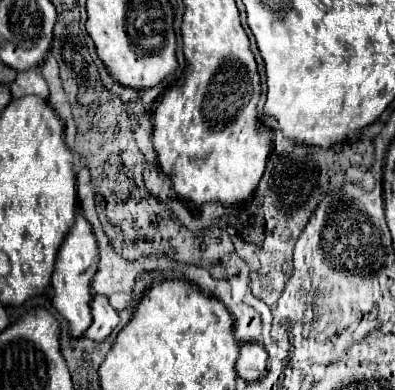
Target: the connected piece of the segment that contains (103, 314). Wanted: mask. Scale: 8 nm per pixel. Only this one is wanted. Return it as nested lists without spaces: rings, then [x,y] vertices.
[[[94,296],[90,308],[92,308],[92,324],[88,326],[84,336],[100,342],[112,334],[112,330],[120,322],[120,318],[118,318],[118,312],[110,306],[108,298],[104,298],[104,296]]]

